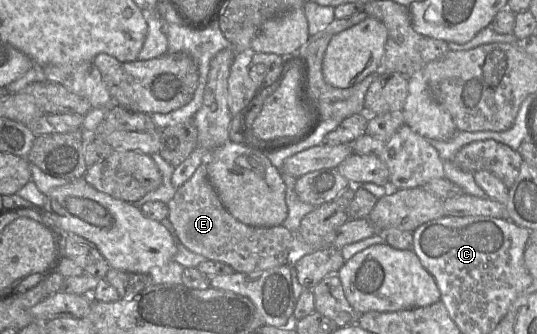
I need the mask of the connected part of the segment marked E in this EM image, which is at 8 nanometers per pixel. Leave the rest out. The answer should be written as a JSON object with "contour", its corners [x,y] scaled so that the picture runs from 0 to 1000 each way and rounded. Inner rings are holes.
{"contour":[[[376,488],[356,533],[328,569],[322,593],[311,608],[311,620],[315,626],[311,656],[322,674],[331,722],[341,737],[387,778],[421,787],[439,814],[490,814],[533,793],[538,781],[538,757],[547,743],[547,701],[529,677],[471,680],[434,650],[410,602],[387,536],[385,488]]]}

